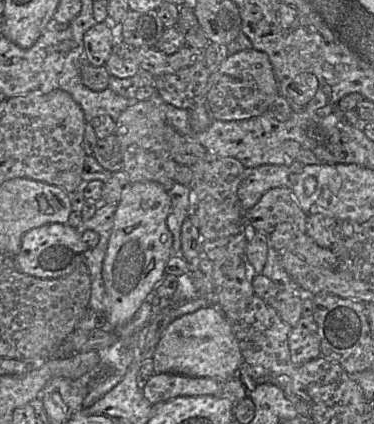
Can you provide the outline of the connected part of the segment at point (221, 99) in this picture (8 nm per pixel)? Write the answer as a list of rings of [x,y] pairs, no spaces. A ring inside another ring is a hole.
[[[249,49],[228,55],[218,69],[211,73],[207,84],[206,106],[213,120],[245,120],[268,111],[278,95],[269,57],[261,51]]]

